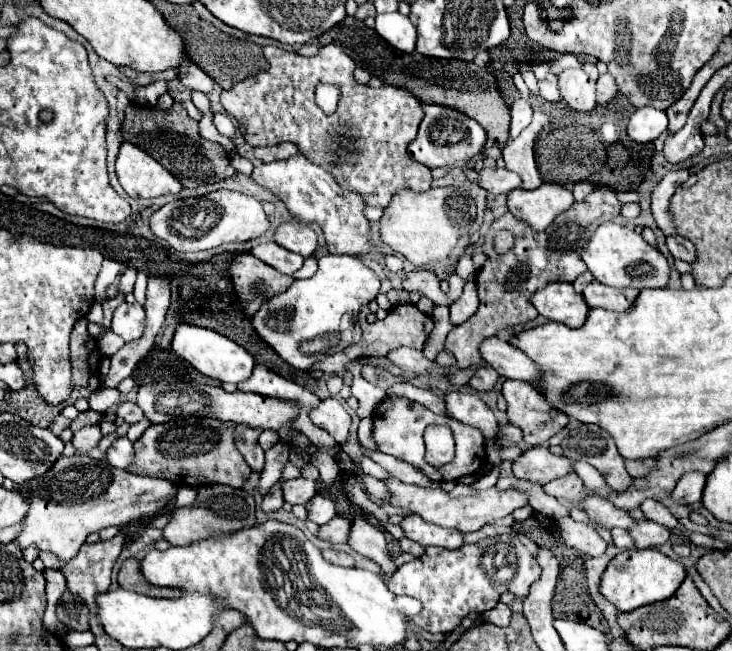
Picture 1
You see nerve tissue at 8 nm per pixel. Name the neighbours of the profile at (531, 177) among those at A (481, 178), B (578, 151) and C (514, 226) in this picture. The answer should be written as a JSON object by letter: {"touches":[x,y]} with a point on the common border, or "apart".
{"A":{"touches":[516,173]},"B":{"touches":[534,151]},"C":"apart"}

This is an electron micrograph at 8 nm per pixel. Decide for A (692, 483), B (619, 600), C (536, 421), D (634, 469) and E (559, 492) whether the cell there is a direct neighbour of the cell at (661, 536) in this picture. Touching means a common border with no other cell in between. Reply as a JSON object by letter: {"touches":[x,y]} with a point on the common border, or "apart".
{"A":"apart","B":{"touches":[646,548]},"C":"apart","D":"apart","E":"apart"}

